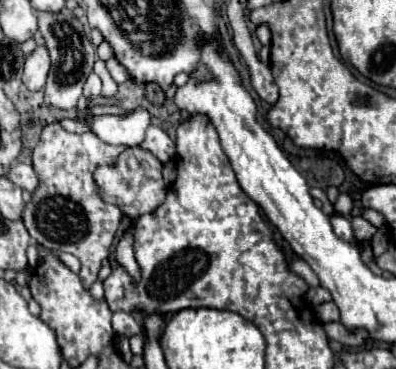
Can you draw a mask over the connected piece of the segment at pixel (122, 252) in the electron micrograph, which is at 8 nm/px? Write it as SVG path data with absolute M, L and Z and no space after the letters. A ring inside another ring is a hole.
M127 232L117 244L117 260L121 266L125 266L125 270L133 278L139 278L139 266L137 266L135 256L133 256L133 234L131 232Z

